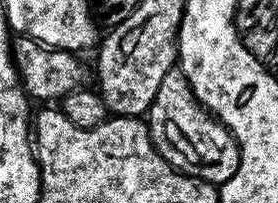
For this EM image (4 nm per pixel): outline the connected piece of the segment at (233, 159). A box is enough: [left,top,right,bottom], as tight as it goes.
[148,69,242,185]

